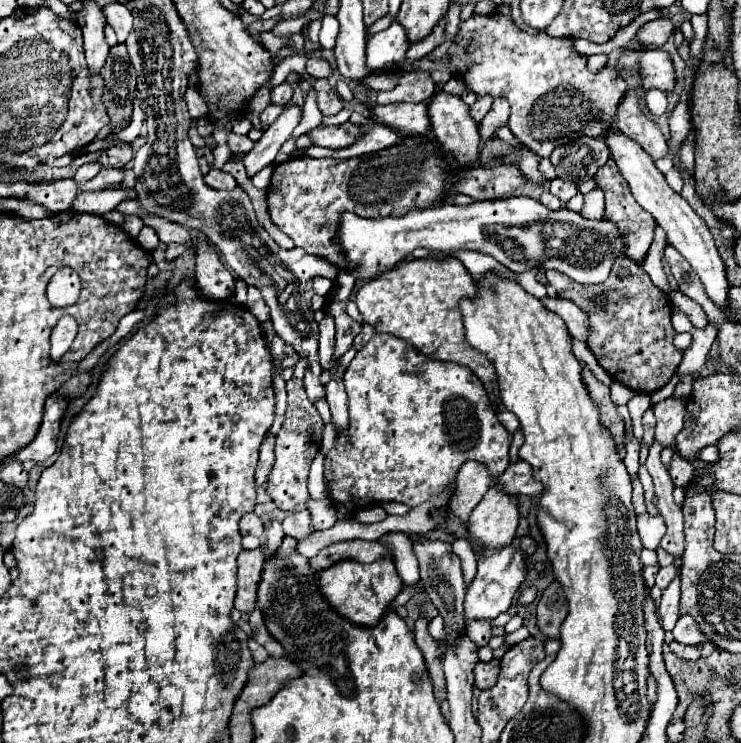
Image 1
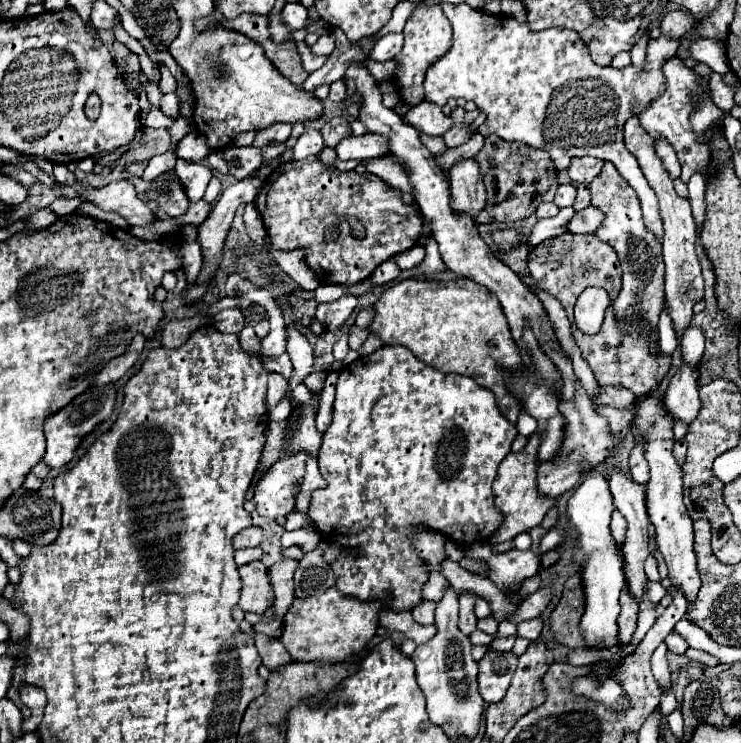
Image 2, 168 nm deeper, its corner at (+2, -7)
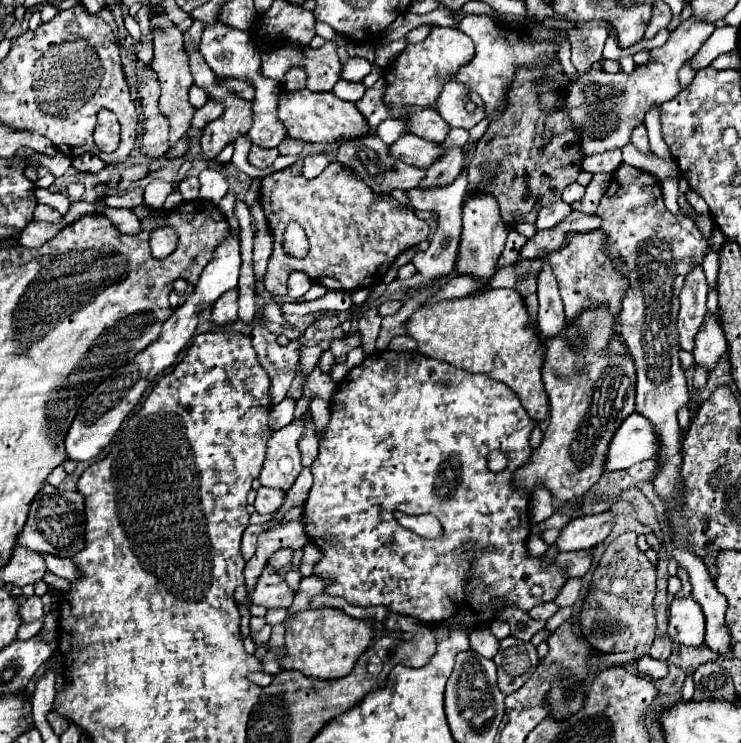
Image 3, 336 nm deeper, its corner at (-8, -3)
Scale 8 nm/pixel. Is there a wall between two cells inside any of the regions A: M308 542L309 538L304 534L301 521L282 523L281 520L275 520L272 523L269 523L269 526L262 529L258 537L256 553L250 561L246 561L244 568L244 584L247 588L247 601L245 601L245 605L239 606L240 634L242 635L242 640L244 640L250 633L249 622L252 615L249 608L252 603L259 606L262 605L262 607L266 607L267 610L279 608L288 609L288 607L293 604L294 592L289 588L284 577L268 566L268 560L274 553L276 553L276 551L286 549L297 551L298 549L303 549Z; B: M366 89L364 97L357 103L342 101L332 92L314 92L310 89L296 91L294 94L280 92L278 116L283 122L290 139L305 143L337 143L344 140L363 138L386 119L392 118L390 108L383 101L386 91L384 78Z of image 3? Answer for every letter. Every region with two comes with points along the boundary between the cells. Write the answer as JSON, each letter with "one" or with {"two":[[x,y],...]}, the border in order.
{"A":{"two":[[267,566],[259,575],[252,590],[252,602]]},"B":{"two":[[356,103],[356,108],[373,130]]}}

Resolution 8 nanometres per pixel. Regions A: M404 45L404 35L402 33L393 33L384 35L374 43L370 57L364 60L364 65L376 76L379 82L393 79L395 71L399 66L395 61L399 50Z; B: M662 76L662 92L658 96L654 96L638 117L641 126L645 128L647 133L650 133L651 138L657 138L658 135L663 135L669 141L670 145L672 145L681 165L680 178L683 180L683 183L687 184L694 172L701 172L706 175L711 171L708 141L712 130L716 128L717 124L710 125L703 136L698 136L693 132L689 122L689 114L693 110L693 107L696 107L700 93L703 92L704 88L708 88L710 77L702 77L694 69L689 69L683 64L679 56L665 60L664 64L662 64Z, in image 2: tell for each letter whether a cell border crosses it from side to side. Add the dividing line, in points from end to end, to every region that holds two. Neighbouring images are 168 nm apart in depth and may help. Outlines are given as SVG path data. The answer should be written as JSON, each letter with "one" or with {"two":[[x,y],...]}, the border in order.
{"A":{"two":[[368,58],[379,62],[394,58]]},"B":"one"}

